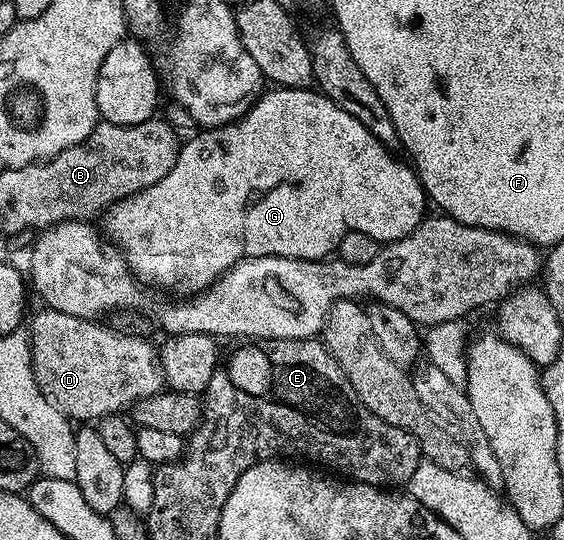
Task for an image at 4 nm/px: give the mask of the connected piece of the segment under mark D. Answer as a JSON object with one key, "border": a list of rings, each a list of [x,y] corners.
{"border":[[[42,309],[31,319],[31,366],[35,369],[35,380],[60,416],[72,421],[98,421],[106,415],[118,415],[134,407],[137,401],[153,397],[164,390],[163,370],[159,368],[159,353],[156,344],[139,335],[126,335],[111,327],[102,327],[102,322],[73,317],[69,313]]]}

